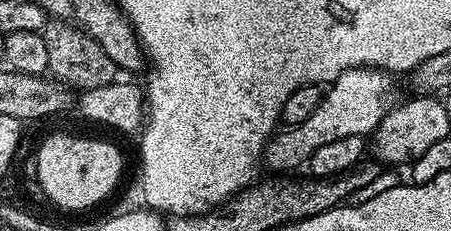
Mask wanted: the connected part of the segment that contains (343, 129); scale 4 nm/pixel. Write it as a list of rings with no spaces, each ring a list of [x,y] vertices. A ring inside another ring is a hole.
[[[357,66],[344,71],[336,81],[329,83],[328,89],[320,100],[320,108],[316,108],[316,112],[312,112],[312,116],[308,116],[308,120],[304,120],[304,124],[279,129],[267,142],[264,155],[265,165],[270,165],[274,169],[271,171],[274,172],[294,172],[297,171],[294,170],[297,166],[305,167],[309,163],[312,152],[317,152],[324,144],[332,144],[334,140],[341,140],[344,136],[373,135],[380,120],[384,120],[386,113],[395,105],[393,81],[395,82],[395,79],[387,71],[368,66]]]

